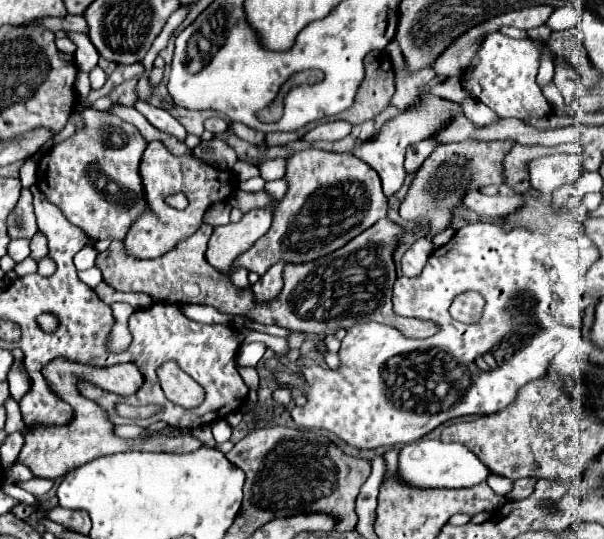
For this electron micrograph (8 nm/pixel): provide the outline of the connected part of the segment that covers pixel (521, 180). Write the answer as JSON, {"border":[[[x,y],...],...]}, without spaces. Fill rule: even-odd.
{"border":[[[515,143],[511,153],[505,157],[505,177],[507,185],[513,191],[525,191],[529,187],[529,175],[525,169],[525,163],[543,157],[543,155],[553,155],[553,153],[577,153],[583,155],[583,147],[579,143],[569,143],[569,145],[557,145],[557,147],[523,147]]]}

